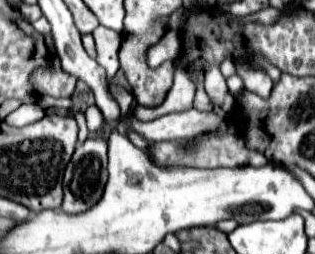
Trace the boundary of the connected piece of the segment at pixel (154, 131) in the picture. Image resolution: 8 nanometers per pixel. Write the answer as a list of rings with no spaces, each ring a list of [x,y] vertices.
[[[191,108],[185,112],[173,112],[173,114],[159,116],[153,122],[139,122],[131,113],[126,120],[118,123],[117,130],[124,136],[133,130],[149,142],[159,142],[159,140],[195,138],[199,134],[211,132],[221,122],[223,122],[223,118],[219,118],[213,110],[199,112],[199,110]]]

